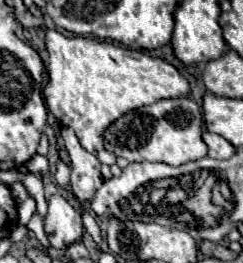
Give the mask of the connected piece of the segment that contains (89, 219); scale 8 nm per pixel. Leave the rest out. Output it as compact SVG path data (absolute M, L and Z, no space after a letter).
M83 211L83 223L85 223L85 229L87 229L87 233L97 241L97 243L101 243L103 239L101 239L101 233L99 233L99 225L97 225L97 221L95 221L95 215L91 213L91 211Z

